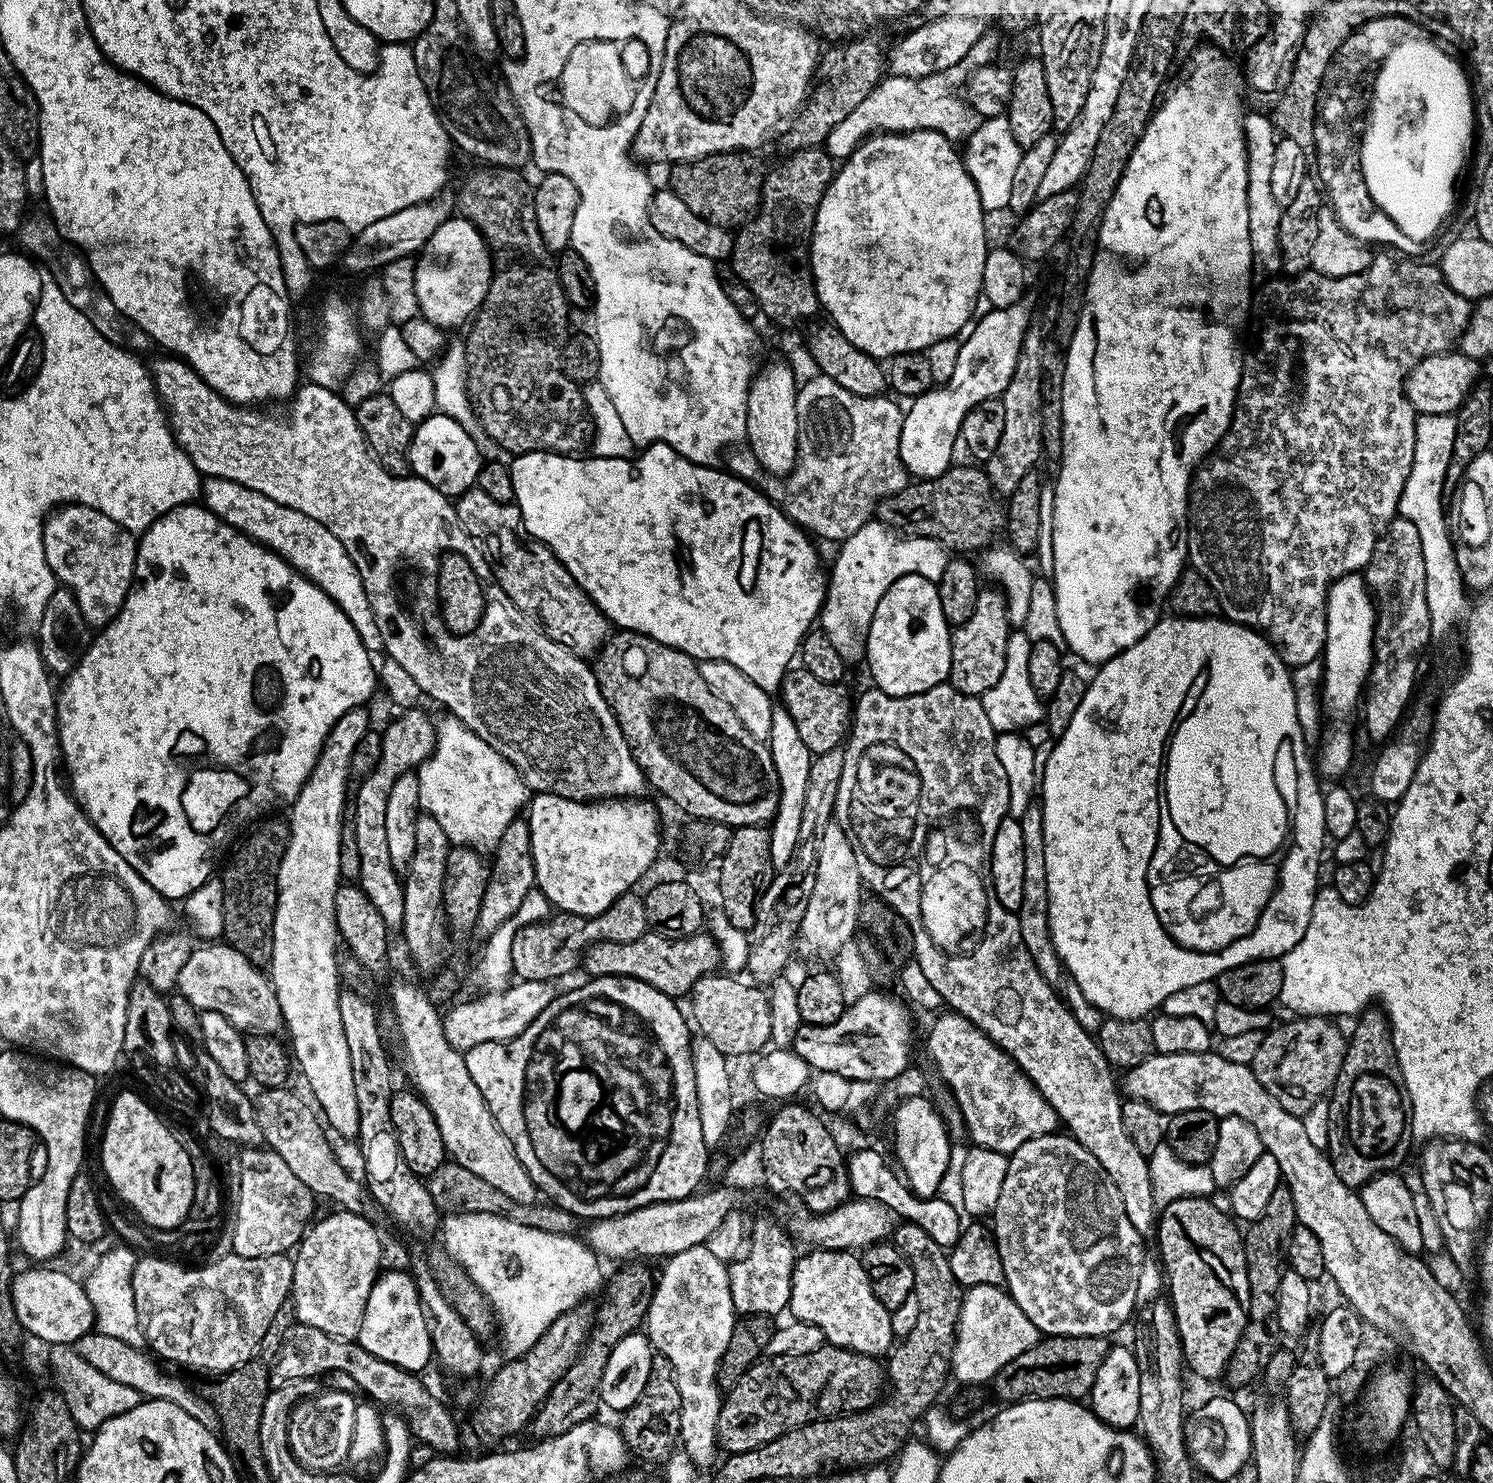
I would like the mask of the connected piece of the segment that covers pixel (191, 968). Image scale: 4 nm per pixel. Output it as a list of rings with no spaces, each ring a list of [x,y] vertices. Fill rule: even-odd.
[[[222,942],[195,947],[179,971],[176,988],[200,1011],[216,1012],[236,1028],[274,1034],[281,1029],[281,1007],[269,977],[244,955]]]

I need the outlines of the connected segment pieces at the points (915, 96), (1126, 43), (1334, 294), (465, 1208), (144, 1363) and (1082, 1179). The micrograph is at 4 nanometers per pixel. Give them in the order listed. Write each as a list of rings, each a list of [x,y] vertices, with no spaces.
[[[894,74],[885,75],[872,92],[868,94],[868,97],[861,104],[858,104],[838,126],[834,126],[834,129],[827,135],[825,140],[825,151],[834,160],[845,160],[853,153],[857,145],[860,144],[860,141],[867,139],[870,135],[879,132],[916,132],[918,129],[932,129],[942,134],[953,144],[962,144],[979,128],[982,117],[979,112],[974,111],[965,99],[961,97],[958,99],[952,96],[936,96],[931,98],[920,87],[922,86],[919,84],[919,81],[914,79]]]
[[[1120,12],[1117,16],[1115,13],[1104,27],[1102,54],[1098,58],[1098,70],[1094,70],[1094,78],[1090,82],[1090,94],[1086,94],[1086,106],[1082,106],[1082,114],[1078,114],[1075,122],[1057,139],[1054,159],[1050,161],[1046,174],[1042,174],[1042,182],[1038,185],[1037,201],[1075,189],[1086,174],[1086,166],[1090,166],[1094,146],[1098,146],[1098,137],[1102,135],[1102,126],[1106,126],[1106,122],[1110,122],[1110,114],[1114,114],[1114,102],[1118,102],[1122,82],[1126,82],[1128,68],[1132,65],[1136,39],[1140,37],[1140,21],[1139,15],[1127,16]]]
[[[1384,254],[1384,255],[1388,255],[1388,256],[1380,256],[1380,255],[1377,255],[1377,256],[1376,256],[1376,257],[1375,257],[1375,259],[1373,259],[1373,261],[1372,261],[1372,264],[1371,264],[1371,265],[1370,265],[1370,267],[1368,267],[1368,268],[1367,268],[1367,269],[1366,269],[1366,270],[1362,270],[1362,271],[1361,271],[1361,272],[1359,272],[1359,273],[1358,273],[1358,274],[1350,274],[1350,275],[1349,275],[1349,276],[1343,276],[1343,277],[1342,277],[1342,278],[1330,278],[1330,277],[1329,277],[1329,276],[1323,276],[1323,275],[1322,275],[1322,274],[1318,274],[1318,273],[1317,273],[1317,272],[1313,272],[1313,271],[1311,271],[1311,270],[1309,270],[1309,271],[1306,271],[1306,272],[1302,272],[1302,273],[1299,273],[1299,274],[1296,274],[1296,275],[1293,275],[1293,276],[1292,276],[1292,277],[1291,277],[1291,278],[1284,278],[1284,279],[1288,279],[1288,280],[1276,280],[1276,279],[1280,279],[1280,278],[1272,278],[1272,279],[1269,279],[1269,280],[1272,280],[1272,281],[1270,281],[1270,282],[1269,282],[1269,284],[1268,284],[1268,285],[1266,285],[1266,286],[1265,286],[1265,288],[1264,288],[1264,289],[1262,289],[1262,290],[1261,290],[1261,292],[1260,292],[1260,293],[1258,293],[1258,294],[1257,294],[1257,296],[1256,296],[1256,293],[1255,293],[1255,296],[1254,296],[1254,304],[1255,304],[1255,300],[1256,300],[1256,317],[1254,317],[1254,318],[1253,318],[1253,320],[1252,320],[1252,341],[1250,341],[1250,342],[1249,342],[1249,344],[1248,344],[1248,341],[1247,341],[1247,344],[1246,344],[1246,351],[1245,351],[1245,352],[1244,352],[1244,365],[1243,365],[1243,366],[1242,366],[1242,374],[1241,374],[1241,375],[1240,375],[1240,385],[1239,385],[1239,386],[1238,386],[1238,390],[1237,390],[1237,391],[1236,391],[1236,408],[1235,408],[1235,409],[1234,409],[1234,410],[1233,410],[1233,411],[1232,411],[1232,421],[1231,421],[1231,422],[1230,422],[1230,426],[1229,426],[1229,427],[1228,427],[1228,433],[1226,433],[1226,435],[1225,435],[1225,436],[1224,436],[1224,438],[1223,438],[1223,441],[1222,441],[1222,442],[1221,442],[1221,444],[1220,444],[1220,445],[1219,445],[1219,446],[1217,446],[1217,447],[1216,447],[1216,451],[1215,451],[1215,452],[1213,452],[1213,453],[1211,453],[1211,455],[1209,455],[1209,456],[1208,456],[1208,457],[1207,457],[1207,459],[1205,459],[1205,460],[1204,460],[1204,461],[1203,461],[1203,463],[1201,463],[1201,465],[1200,465],[1200,467],[1199,467],[1199,468],[1197,468],[1197,469],[1196,469],[1196,471],[1195,471],[1195,472],[1193,472],[1193,474],[1192,474],[1192,484],[1191,484],[1191,485],[1189,485],[1189,487],[1188,487],[1188,559],[1187,559],[1187,563],[1188,563],[1188,564],[1189,564],[1189,565],[1191,565],[1191,567],[1193,567],[1193,568],[1196,568],[1196,569],[1197,569],[1197,570],[1198,570],[1198,574],[1202,574],[1202,578],[1206,578],[1206,582],[1210,582],[1210,586],[1214,586],[1214,590],[1215,590],[1215,591],[1216,591],[1216,593],[1217,593],[1217,594],[1218,594],[1218,602],[1219,602],[1219,603],[1220,603],[1220,610],[1221,610],[1221,613],[1223,613],[1223,615],[1224,615],[1224,616],[1225,616],[1225,617],[1227,617],[1227,619],[1229,619],[1229,620],[1233,620],[1233,622],[1235,622],[1235,624],[1244,624],[1244,625],[1246,625],[1246,627],[1248,627],[1248,628],[1255,628],[1255,629],[1259,629],[1259,631],[1261,631],[1261,632],[1263,632],[1263,633],[1264,633],[1264,635],[1265,635],[1265,636],[1267,636],[1267,637],[1268,637],[1268,639],[1269,639],[1269,640],[1271,640],[1271,641],[1272,641],[1272,643],[1273,643],[1273,644],[1275,644],[1275,645],[1276,645],[1276,647],[1277,647],[1277,649],[1278,649],[1278,651],[1279,651],[1279,653],[1280,653],[1280,657],[1282,657],[1282,659],[1284,659],[1284,663],[1285,663],[1285,664],[1287,664],[1287,665],[1288,665],[1288,667],[1289,667],[1289,669],[1293,669],[1293,668],[1297,668],[1297,667],[1298,667],[1298,666],[1306,666],[1306,662],[1314,662],[1314,661],[1315,661],[1315,660],[1320,660],[1320,659],[1321,659],[1321,656],[1322,656],[1322,653],[1323,653],[1323,650],[1324,650],[1324,643],[1325,643],[1325,642],[1326,642],[1326,624],[1327,624],[1327,610],[1328,610],[1328,588],[1329,588],[1329,587],[1330,587],[1330,586],[1331,586],[1331,584],[1332,584],[1332,583],[1334,583],[1334,581],[1335,581],[1335,580],[1337,580],[1337,579],[1338,579],[1338,578],[1342,578],[1342,577],[1343,577],[1343,576],[1351,576],[1351,575],[1353,575],[1353,574],[1356,574],[1356,573],[1359,573],[1359,572],[1360,572],[1360,571],[1361,571],[1361,570],[1363,570],[1363,569],[1365,569],[1365,568],[1367,568],[1367,567],[1368,567],[1368,563],[1369,563],[1369,562],[1370,562],[1370,558],[1371,558],[1371,557],[1372,557],[1372,551],[1373,551],[1373,550],[1374,550],[1374,546],[1375,546],[1375,545],[1376,545],[1376,540],[1377,540],[1377,539],[1379,539],[1379,537],[1380,537],[1380,535],[1381,535],[1381,533],[1382,533],[1382,532],[1383,532],[1383,531],[1384,531],[1384,529],[1385,529],[1385,528],[1387,528],[1387,525],[1386,525],[1386,523],[1385,523],[1385,520],[1388,520],[1388,516],[1390,516],[1390,515],[1392,515],[1392,508],[1393,508],[1393,504],[1396,504],[1396,500],[1397,500],[1397,498],[1402,498],[1402,490],[1403,490],[1403,489],[1404,489],[1404,487],[1405,487],[1405,486],[1406,486],[1406,482],[1407,482],[1407,481],[1408,481],[1408,479],[1409,479],[1409,478],[1410,478],[1410,466],[1411,466],[1411,465],[1412,465],[1412,463],[1413,463],[1413,462],[1414,462],[1414,450],[1415,450],[1415,449],[1416,449],[1416,418],[1417,418],[1417,415],[1418,415],[1418,414],[1417,414],[1417,412],[1416,412],[1416,411],[1415,411],[1415,410],[1414,410],[1414,409],[1413,409],[1413,408],[1412,408],[1412,404],[1411,404],[1411,402],[1409,402],[1409,400],[1408,400],[1408,396],[1407,396],[1407,394],[1405,394],[1405,393],[1404,393],[1404,380],[1405,380],[1405,379],[1406,379],[1406,378],[1407,378],[1407,377],[1408,377],[1408,375],[1409,375],[1409,374],[1410,374],[1410,370],[1414,370],[1414,366],[1418,366],[1418,362],[1422,362],[1422,358],[1426,358],[1426,357],[1427,357],[1427,356],[1433,356],[1433,355],[1434,355],[1434,354],[1442,354],[1442,353],[1443,353],[1443,352],[1447,352],[1447,351],[1449,351],[1449,350],[1452,350],[1452,349],[1455,349],[1455,348],[1456,348],[1456,347],[1457,347],[1457,344],[1458,344],[1458,341],[1459,341],[1459,339],[1460,339],[1460,335],[1461,335],[1461,334],[1463,334],[1463,333],[1464,333],[1464,331],[1465,331],[1465,330],[1466,330],[1466,326],[1467,326],[1467,325],[1468,325],[1468,319],[1469,319],[1469,318],[1470,318],[1470,317],[1471,317],[1471,316],[1472,316],[1472,310],[1473,310],[1473,307],[1474,307],[1474,304],[1473,304],[1473,301],[1470,301],[1470,300],[1468,300],[1468,299],[1466,299],[1466,297],[1464,297],[1464,296],[1463,296],[1463,295],[1462,295],[1462,294],[1458,294],[1458,293],[1457,293],[1457,292],[1455,292],[1455,291],[1454,291],[1454,290],[1450,290],[1450,286],[1449,286],[1449,285],[1448,285],[1448,283],[1447,283],[1447,282],[1446,282],[1446,281],[1445,281],[1445,280],[1444,280],[1444,276],[1443,276],[1443,275],[1442,275],[1442,273],[1441,273],[1441,272],[1440,272],[1440,269],[1439,269],[1439,267],[1437,267],[1437,265],[1436,265],[1436,264],[1435,264],[1435,263],[1432,263],[1432,264],[1416,264],[1416,263],[1420,263],[1420,262],[1417,262],[1417,261],[1416,261],[1416,260],[1415,260],[1415,259],[1412,259],[1412,258],[1397,258],[1397,257],[1396,257],[1396,256],[1395,256],[1395,255],[1392,255],[1392,254]]]
[[[453,1160],[445,1161],[445,1164],[439,1167],[432,1176],[427,1177],[426,1183],[437,1211],[444,1214],[492,1213],[495,1216],[504,1216],[508,1221],[518,1222],[522,1226],[564,1235],[575,1233],[577,1224],[580,1224],[577,1217],[559,1205],[548,1202],[520,1203],[514,1198],[507,1197],[502,1190],[495,1189],[490,1182],[483,1181],[478,1175],[471,1173],[466,1167]]]
[[[95,1330],[87,1332],[83,1338],[76,1341],[74,1347],[78,1354],[82,1354],[82,1358],[86,1358],[86,1362],[90,1362],[90,1366],[95,1366],[102,1374],[106,1374],[106,1378],[114,1378],[114,1382],[122,1382],[122,1386],[134,1386],[134,1390],[138,1390],[141,1397],[174,1402],[174,1406],[182,1406],[182,1410],[186,1410],[190,1418],[198,1418],[198,1422],[202,1422],[202,1426],[206,1426],[211,1432],[220,1432],[220,1419],[214,1406],[203,1400],[193,1385],[191,1388],[186,1381],[163,1372],[159,1368],[161,1365],[144,1348],[126,1346],[122,1338],[110,1338],[110,1334],[102,1334]]]
[[[1059,1131],[1051,1132],[1045,1136],[1030,1138],[1018,1150],[1008,1156],[1008,1169],[1006,1170],[1006,1182],[1002,1182],[1002,1194],[998,1194],[998,1202],[994,1213],[994,1235],[996,1237],[996,1249],[1002,1258],[1002,1270],[1004,1271],[1004,1284],[1006,1290],[1018,1302],[1022,1314],[1034,1322],[1034,1326],[1045,1337],[1049,1336],[1103,1336],[1111,1337],[1111,1332],[1116,1332],[1132,1316],[1132,1311],[1138,1308],[1136,1295],[1138,1294],[1138,1274],[1142,1270],[1146,1259],[1144,1253],[1145,1237],[1138,1230],[1134,1230],[1134,1222],[1126,1218],[1126,1206],[1122,1206],[1122,1194],[1118,1194],[1118,1186],[1110,1182],[1110,1174],[1102,1170],[1102,1162],[1086,1150],[1070,1134],[1060,1136]]]

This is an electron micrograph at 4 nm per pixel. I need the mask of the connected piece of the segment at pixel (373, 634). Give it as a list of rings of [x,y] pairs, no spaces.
[[[207,477],[202,484],[202,503],[222,518],[222,522],[277,552],[291,568],[302,573],[307,580],[313,580],[348,615],[369,653],[381,651],[378,622],[374,622],[374,610],[370,610],[362,578],[350,554],[346,554],[346,546],[342,546],[342,542],[322,526],[322,522],[314,522],[314,518],[302,514],[302,510],[282,506],[282,502],[274,502],[274,498],[266,498],[266,494],[258,494],[258,490],[250,490],[250,486],[242,486],[242,482],[234,482],[230,478]]]

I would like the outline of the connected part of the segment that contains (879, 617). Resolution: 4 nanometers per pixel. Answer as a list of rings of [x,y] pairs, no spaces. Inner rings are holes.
[[[917,572],[906,574],[895,580],[886,594],[882,594],[882,600],[878,602],[870,622],[866,637],[866,661],[868,672],[872,675],[871,683],[891,696],[922,694],[948,680],[951,645],[950,625],[942,614],[942,602],[938,602],[936,581],[922,578]]]

